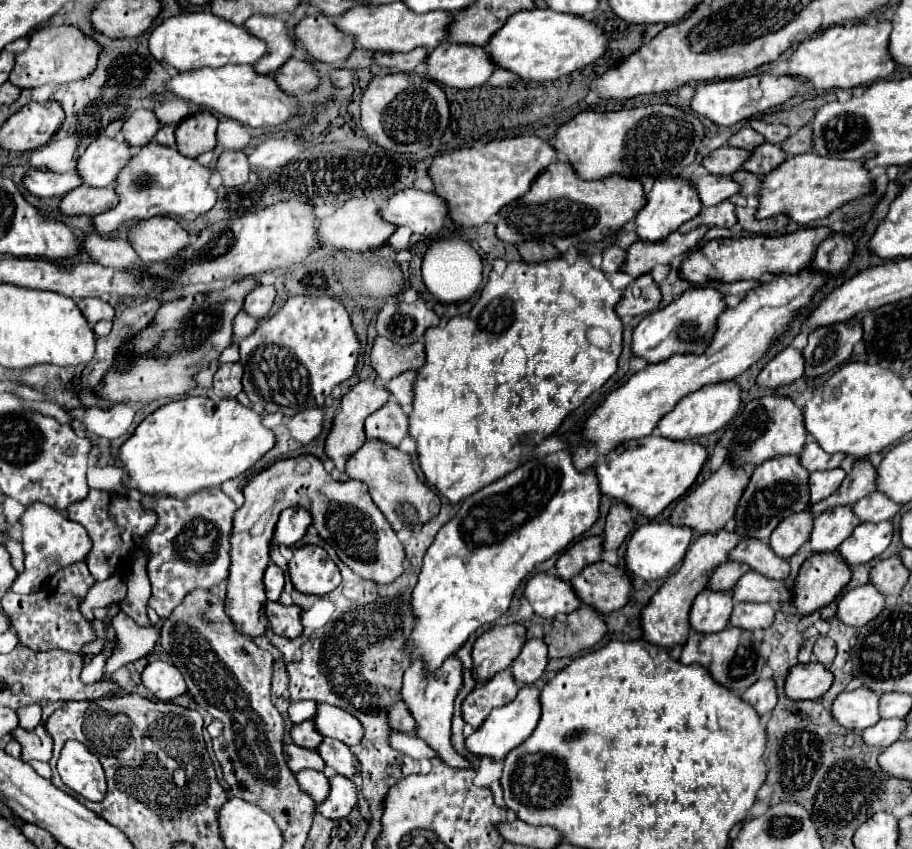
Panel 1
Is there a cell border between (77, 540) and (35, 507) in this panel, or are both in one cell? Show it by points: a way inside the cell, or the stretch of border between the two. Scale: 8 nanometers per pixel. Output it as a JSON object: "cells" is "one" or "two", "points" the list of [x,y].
{"cells":"one","points":[[64,541]]}

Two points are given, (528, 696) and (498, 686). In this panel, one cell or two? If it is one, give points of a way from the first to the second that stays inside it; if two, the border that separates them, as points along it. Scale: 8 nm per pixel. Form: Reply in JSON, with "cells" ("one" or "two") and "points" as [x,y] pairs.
{"cells":"two","points":[[476,729],[482,726],[494,708],[506,706],[506,704],[512,702],[518,695],[520,686]]}

